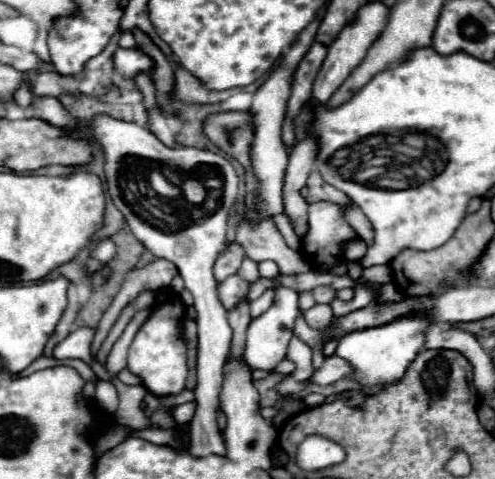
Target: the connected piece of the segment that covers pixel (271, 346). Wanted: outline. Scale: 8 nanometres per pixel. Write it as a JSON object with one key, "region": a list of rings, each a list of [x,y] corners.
{"region":[[[276,285],[274,287],[274,303],[272,307],[262,313],[258,319],[252,319],[248,333],[246,333],[246,349],[244,349],[244,357],[248,361],[248,365],[252,369],[266,369],[272,371],[284,357],[286,357],[286,349],[288,349],[288,341],[292,339],[292,327],[294,321],[298,317],[300,309],[298,309],[298,293],[284,287],[284,285]]]}

